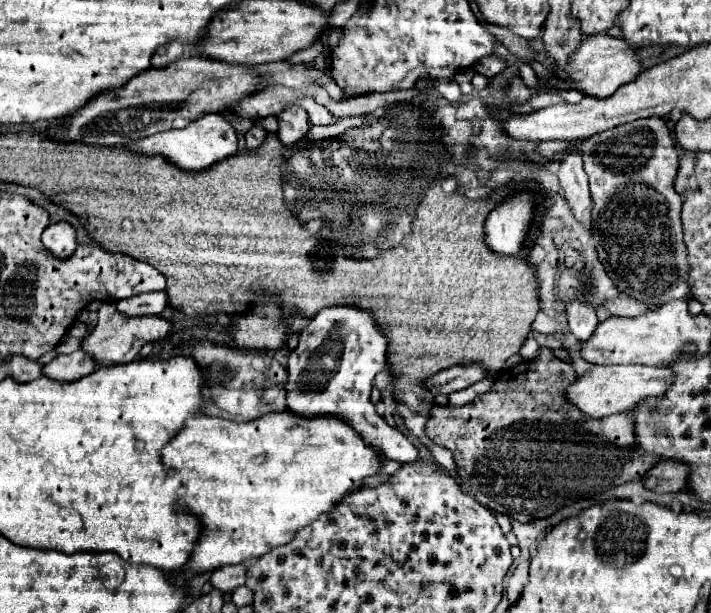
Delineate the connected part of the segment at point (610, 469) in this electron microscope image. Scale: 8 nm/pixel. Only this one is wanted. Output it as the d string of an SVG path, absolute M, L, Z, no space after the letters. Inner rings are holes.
M550 361L550 363L546 363L546 365L536 365L536 363L530 363L530 365L528 365L528 363L526 363L526 365L524 365L524 363L522 363L522 365L516 365L516 367L512 367L512 369L506 369L506 371L502 371L502 373L500 373L500 377L498 377L498 379L496 379L496 383L494 383L494 387L492 387L492 389L490 389L490 391L488 391L488 393L484 393L484 395L478 395L478 397L476 397L476 399L474 399L474 401L472 401L472 403L466 403L466 405L462 405L462 407L456 407L456 409L448 409L448 407L434 407L434 409L432 409L432 415L430 415L430 421L428 421L428 425L426 425L426 435L428 435L428 437L430 437L430 439L432 439L432 441L434 441L434 443L438 443L438 445L442 445L442 447L446 447L446 449L450 449L450 451L452 451L452 455L454 455L454 461L456 461L456 465L458 465L458 473L460 473L460 479L462 479L462 485L460 485L460 487L462 487L462 491L466 491L466 493L468 493L468 495L474 495L474 497L476 497L476 499L478 499L478 501L480 501L480 503L482 503L482 505L484 505L484 507L488 507L488 509L492 509L492 511L498 511L498 513L504 513L504 515L508 515L508 517L514 517L514 519L518 519L518 521L534 521L534 519L544 519L544 517L550 517L550 515L554 515L554 513L556 513L556 511L558 511L558 509L562 509L562 507L566 507L566 505L574 505L574 503L578 503L578 501L594 501L594 499L596 499L596 497L600 497L600 495L602 495L602 493L608 493L608 491L610 491L610 489L614 489L614 487L618 487L618 485L622 485L622 483L626 483L626 481L632 481L632 479L640 479L640 477L644 477L644 475L646 475L646 473L648 473L648 471L650 471L650 469L652 469L652 467L654 467L654 465L656 465L656 463L658 463L658 461L660 461L660 457L652 457L652 455L648 455L648 453L638 453L638 447L636 447L636 435L634 435L634 429L636 429L636 425L634 425L634 413L632 413L632 411L630 411L630 413L616 413L616 415L610 415L610 417L602 417L602 419L588 419L588 415L584 415L584 413L582 413L582 411L576 411L576 407L572 407L572 403L568 403L568 397L564 397L564 391L566 391L566 389L568 389L568 387L570 387L570 385L572 385L572 383L574 383L574 381L576 381L576 379L578 379L578 375L576 375L576 373L574 373L574 371L564 371L564 369L560 369L560 363L558 363L558 365L554 365L554 363L552 363L552 361ZM538 367L544 367L544 373L542 373L542 375L540 375L540 377L538 377ZM606 425L620 425L620 445L616 445L616 443L612 443L612 441L614 441L614 439L608 439L608 437L606 437L606 433L604 433L604 427L606 427ZM496 427L500 427L500 431L502 431L502 433L508 433L508 435L510 435L510 433L512 433L512 435L516 435L516 439L504 439L504 435L500 435L500 431L496 431Z

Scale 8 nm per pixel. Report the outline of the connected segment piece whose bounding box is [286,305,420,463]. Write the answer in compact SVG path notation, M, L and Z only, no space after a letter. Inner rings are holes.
M338 305L328 307L316 313L308 327L300 333L298 347L292 351L288 369L288 411L294 411L302 417L314 415L338 415L364 437L366 443L376 447L386 459L400 463L410 463L420 459L418 447L400 433L396 427L390 427L370 401L372 381L378 371L388 367L388 339L376 323L376 317L368 309L358 309L356 305Z

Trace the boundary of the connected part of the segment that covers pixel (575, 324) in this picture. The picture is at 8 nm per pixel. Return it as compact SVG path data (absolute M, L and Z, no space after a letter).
M574 301L566 307L568 313L568 323L570 323L570 333L574 333L578 339L588 339L592 331L596 331L598 317L592 307L582 305L580 301Z

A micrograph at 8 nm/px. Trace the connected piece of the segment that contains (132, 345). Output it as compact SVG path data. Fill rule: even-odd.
M104 303L100 307L100 319L96 329L82 341L82 349L90 353L98 365L116 365L116 363L128 363L138 357L144 343L164 339L172 331L172 321L164 319L160 315L140 315L140 317L128 317L122 315L114 303Z

